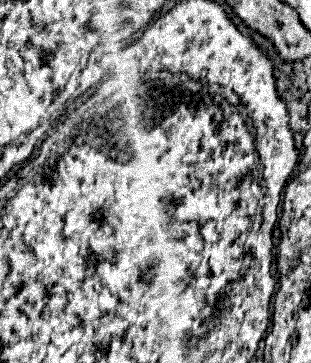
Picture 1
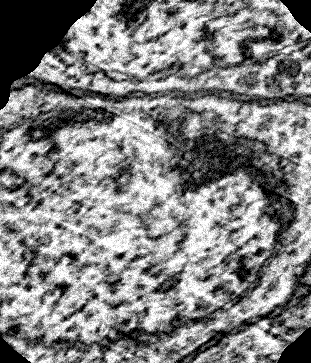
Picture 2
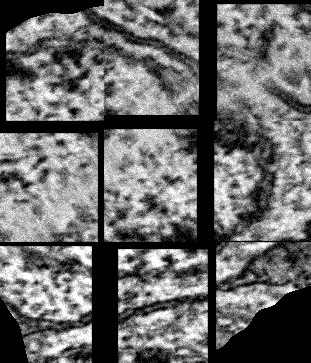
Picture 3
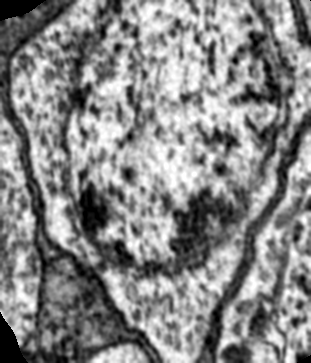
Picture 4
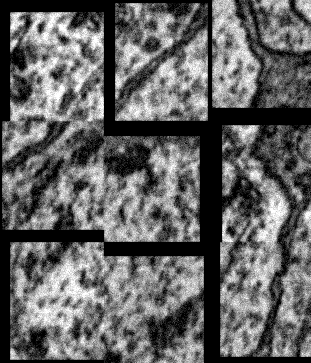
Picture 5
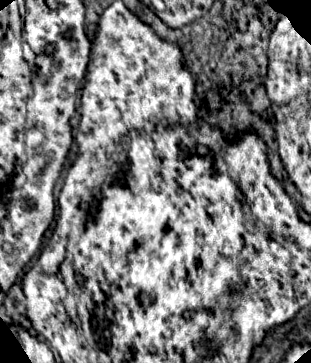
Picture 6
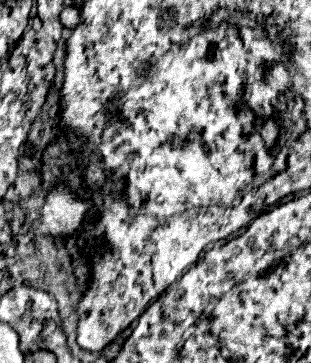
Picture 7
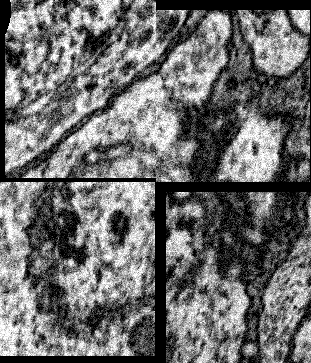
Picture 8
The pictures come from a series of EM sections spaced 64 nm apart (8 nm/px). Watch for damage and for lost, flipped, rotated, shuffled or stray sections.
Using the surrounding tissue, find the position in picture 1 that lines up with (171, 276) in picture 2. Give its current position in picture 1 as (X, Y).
(194, 229)

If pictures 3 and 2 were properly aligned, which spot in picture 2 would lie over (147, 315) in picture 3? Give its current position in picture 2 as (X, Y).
(194, 359)

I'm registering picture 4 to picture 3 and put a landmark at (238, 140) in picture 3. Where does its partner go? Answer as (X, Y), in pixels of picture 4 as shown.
(183, 251)

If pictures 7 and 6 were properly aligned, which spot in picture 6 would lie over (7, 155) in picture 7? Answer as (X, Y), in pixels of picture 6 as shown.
(282, 112)

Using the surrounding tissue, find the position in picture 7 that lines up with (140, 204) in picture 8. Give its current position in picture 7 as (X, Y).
(174, 153)

